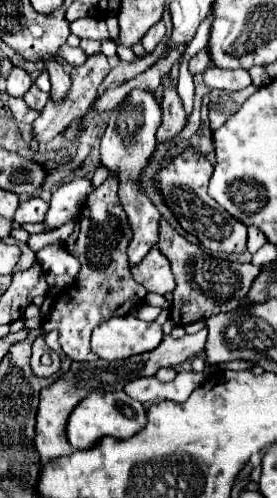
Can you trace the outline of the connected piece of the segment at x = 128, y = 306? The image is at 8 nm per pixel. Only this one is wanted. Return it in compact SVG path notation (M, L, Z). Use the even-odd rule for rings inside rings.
M109 176L99 188L95 188L95 192L89 196L87 204L91 204L91 206L85 206L81 210L73 234L65 240L67 252L79 260L81 270L75 278L75 284L53 298L51 316L47 316L42 328L43 334L33 343L31 368L33 368L35 376L41 376L41 378L53 376L61 368L59 354L51 352L49 346L45 343L44 335L46 333L52 331L53 328L59 330L61 348L71 360L75 360L75 362L95 362L97 356L89 348L91 330L111 316L133 312L139 304L143 304L145 294L147 294L147 290L141 284L137 284L133 280L131 272L129 272L127 246L131 242L131 226L127 222L125 210L119 204L117 180L113 176ZM89 284L93 284L93 288L89 288ZM95 288L101 288L101 300L99 300L99 290L95 292ZM91 290L93 290L93 294L97 294L97 296L93 296L93 302L91 302ZM45 352L51 354L51 360L53 360L51 366L43 366L41 362L41 356Z

